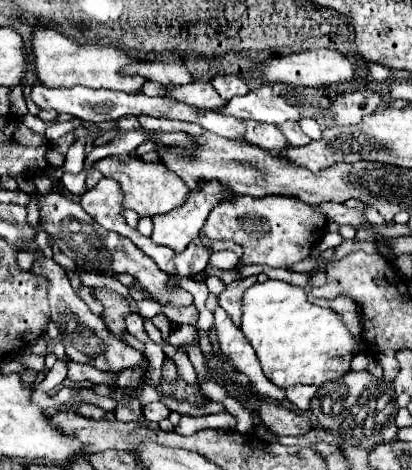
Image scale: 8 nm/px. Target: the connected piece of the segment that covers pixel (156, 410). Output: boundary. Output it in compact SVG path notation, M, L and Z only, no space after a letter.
M151 402L142 409L145 420L159 423L167 419L170 411L162 402Z

